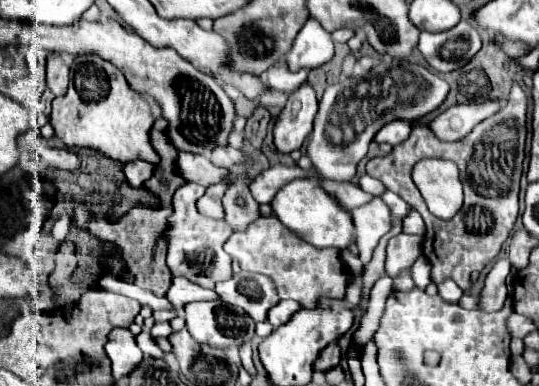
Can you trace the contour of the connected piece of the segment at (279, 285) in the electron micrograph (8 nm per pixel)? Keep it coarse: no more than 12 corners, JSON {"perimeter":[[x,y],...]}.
{"perimeter":[[274,215],[234,231],[224,251],[270,277],[280,299],[316,309],[344,299],[338,249],[316,249]]}

